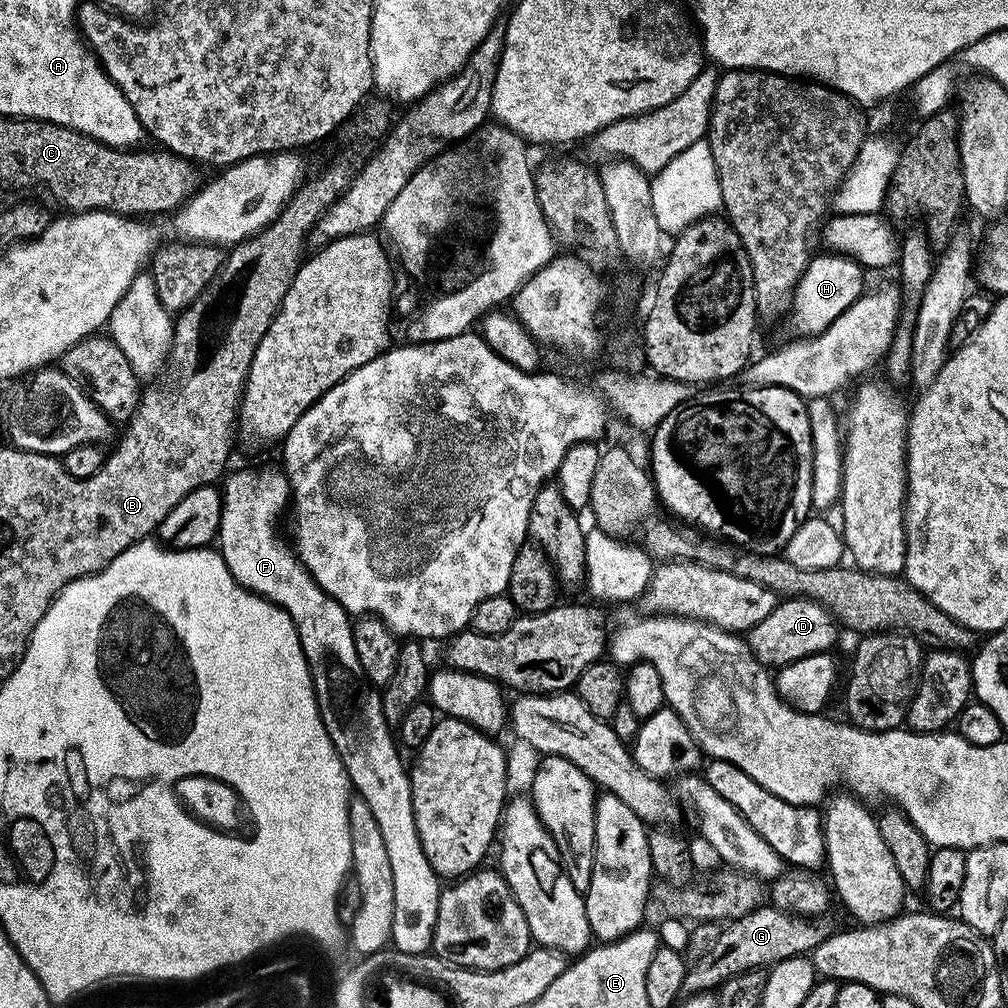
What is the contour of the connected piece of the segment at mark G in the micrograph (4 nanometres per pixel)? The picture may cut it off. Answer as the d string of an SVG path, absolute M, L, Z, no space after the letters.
M761 906L744 917L738 917L722 927L721 938L718 939L715 948L703 954L702 958L695 960L689 967L684 992L712 992L730 978L749 972L751 968L763 969L775 964L777 960L811 953L813 948L820 945L834 931L833 925L816 924L820 923L815 919L794 916L791 912L781 912L775 906Z

